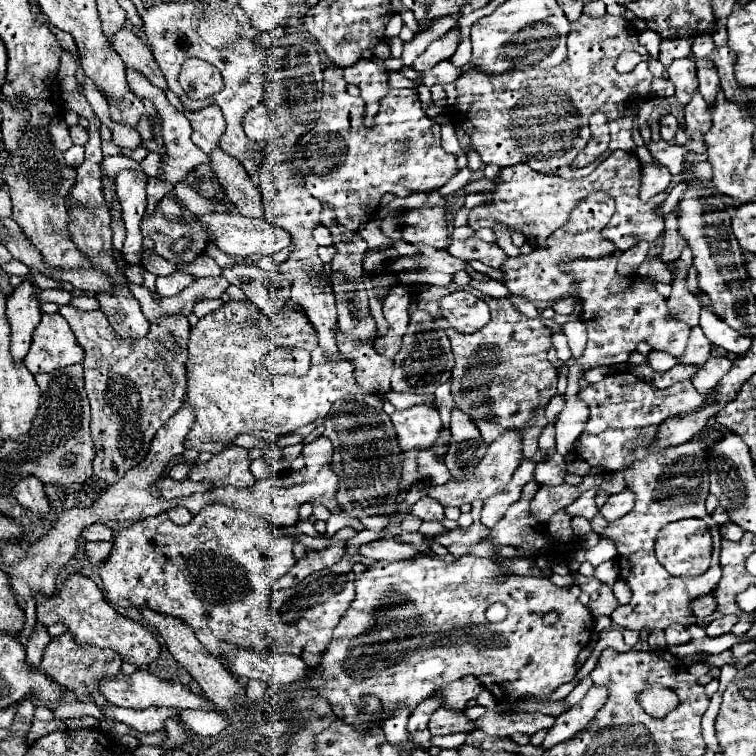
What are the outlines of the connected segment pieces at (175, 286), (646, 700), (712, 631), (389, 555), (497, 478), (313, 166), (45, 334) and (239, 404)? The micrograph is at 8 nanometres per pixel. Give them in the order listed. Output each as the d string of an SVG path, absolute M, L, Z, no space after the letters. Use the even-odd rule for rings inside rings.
M175 271L171 275L157 277L157 293L161 297L173 297L173 295L181 293L185 287L189 287L189 283L193 283L193 279L195 277L185 271Z
M649 685L637 695L639 705L645 709L645 713L653 717L665 717L669 711L673 711L679 705L679 697L673 689L661 687L661 685Z
M725 615L725 617L719 617L719 619L713 619L707 627L705 627L705 633L707 637L719 637L719 635L725 635L731 631L731 627L739 621L739 615Z
M377 539L377 541L361 545L357 553L365 555L365 557L371 557L375 561L379 561L379 559L383 559L383 561L399 561L399 559L413 557L417 551L415 551L413 545L399 543L395 539Z
M507 431L487 447L487 453L483 455L481 463L477 463L473 475L465 475L465 479L449 479L449 483L445 485L431 487L429 497L437 499L443 507L447 505L461 507L463 503L473 503L475 499L487 499L509 483L513 471L521 461L523 461L523 435L519 431Z
M343 69L323 71L323 85L323 95L327 95L327 99L323 103L321 117L313 131L301 137L293 165L305 173L305 189L315 199L333 205L339 225L357 231L363 223L373 219L373 213L377 211L385 193L407 197L415 191L439 189L457 173L457 157L443 151L441 125L427 117L415 89L389 89L389 93L381 99L381 111L375 117L375 127L367 129L363 125L365 101L345 91L347 83L343 79Z
M41 315L41 323L33 331L31 349L25 367L35 373L49 373L73 363L83 363L85 351L77 343L69 323L59 315Z
M249 301L223 303L217 311L207 313L191 327L185 369L185 401L195 411L195 423L185 437L185 447L213 455L231 445L237 435L269 431L279 439L317 417L325 419L331 405L345 395L367 395L367 391L355 383L355 365L349 359L343 359L343 355L327 359L307 315L283 307L277 319L271 321ZM277 347L307 349L311 353L311 371L301 377L271 373L265 365L265 355Z

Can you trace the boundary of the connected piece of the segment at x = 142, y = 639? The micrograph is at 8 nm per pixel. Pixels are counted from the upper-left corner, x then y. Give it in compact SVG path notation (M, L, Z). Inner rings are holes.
M69 575L63 587L51 597L43 597L41 593L37 593L35 597L37 597L37 621L43 623L45 627L53 623L63 623L67 631L75 637L77 645L97 645L97 647L113 649L121 655L123 661L133 663L137 667L153 663L161 653L161 645L157 637L147 627L119 615L105 601L99 587L83 575Z

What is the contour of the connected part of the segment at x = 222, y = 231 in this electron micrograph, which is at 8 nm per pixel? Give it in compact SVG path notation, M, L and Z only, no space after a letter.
M209 213L209 215L201 215L199 223L203 223L203 227L209 233L209 239L225 253L233 255L233 257L251 257L251 255L273 255L285 247L291 245L291 235L265 221L265 219L249 219L237 213Z

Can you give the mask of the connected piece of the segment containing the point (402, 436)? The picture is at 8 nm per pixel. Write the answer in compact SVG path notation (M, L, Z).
M413 405L409 409L397 409L391 415L401 451L425 449L435 443L441 431L441 419L435 407Z

